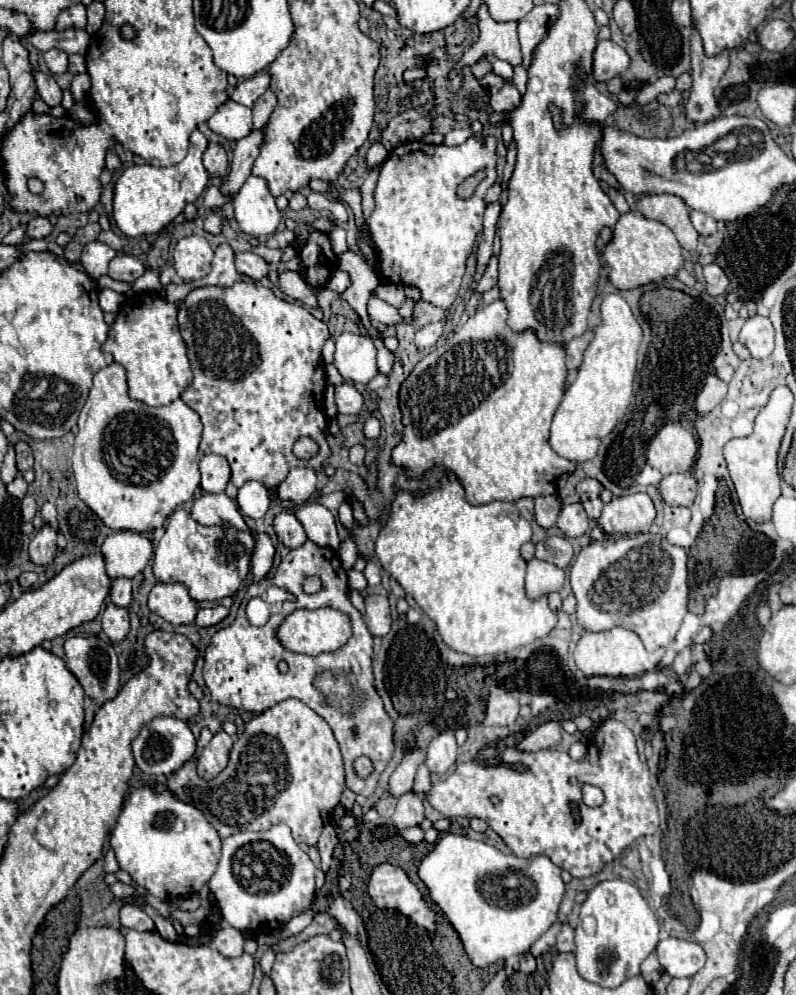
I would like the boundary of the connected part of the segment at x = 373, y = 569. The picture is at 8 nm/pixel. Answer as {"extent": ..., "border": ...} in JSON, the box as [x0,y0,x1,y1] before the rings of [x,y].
{"extent":[363,564,381,586],"border":[[[367,564],[367,568],[365,568],[363,574],[365,574],[369,586],[377,586],[377,584],[381,584],[381,568],[379,568],[377,564]]]}

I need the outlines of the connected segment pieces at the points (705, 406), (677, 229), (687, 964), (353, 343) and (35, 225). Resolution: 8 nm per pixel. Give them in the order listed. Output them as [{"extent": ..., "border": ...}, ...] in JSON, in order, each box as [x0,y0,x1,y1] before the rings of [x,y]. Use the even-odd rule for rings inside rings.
[{"extent":[695,374,727,416],"border":[[[715,374],[709,376],[703,390],[701,390],[701,394],[695,400],[695,412],[699,416],[709,414],[723,400],[725,394],[727,394],[727,384],[723,380],[719,380]]]},{"extent":[637,194,697,256],"border":[[[651,194],[651,196],[643,196],[637,202],[637,210],[651,220],[663,222],[665,226],[669,226],[679,244],[691,254],[695,256],[695,248],[697,248],[697,230],[693,228],[691,220],[689,220],[689,206],[673,194]]]},{"extent":[657,938,705,978],"border":[[[681,938],[661,940],[657,946],[657,956],[665,972],[673,978],[691,978],[705,964],[703,948],[695,942]]]},{"extent":[335,332,377,384],"border":[[[343,332],[335,338],[335,368],[347,380],[355,384],[367,384],[377,374],[375,346],[369,336]]]},{"extent":[27,216,53,238],"border":[[[37,216],[37,218],[27,222],[27,236],[31,236],[31,238],[45,238],[51,232],[53,232],[53,224],[49,218]]]}]

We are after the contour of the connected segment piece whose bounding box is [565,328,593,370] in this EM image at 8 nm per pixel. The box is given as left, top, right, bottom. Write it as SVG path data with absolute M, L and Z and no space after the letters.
M587 328L587 332L583 336L573 338L571 342L565 344L565 352L567 352L567 368L579 368L581 360L583 360L583 352L589 346L589 342L593 340L593 328Z

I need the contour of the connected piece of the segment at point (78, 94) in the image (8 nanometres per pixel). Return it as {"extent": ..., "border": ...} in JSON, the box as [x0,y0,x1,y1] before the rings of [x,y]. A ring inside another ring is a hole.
{"extent":[70,72,90,101],"border":[[[87,72],[74,75],[71,82],[70,90],[75,101],[85,101],[87,94],[90,90],[90,86],[90,78]]]}

